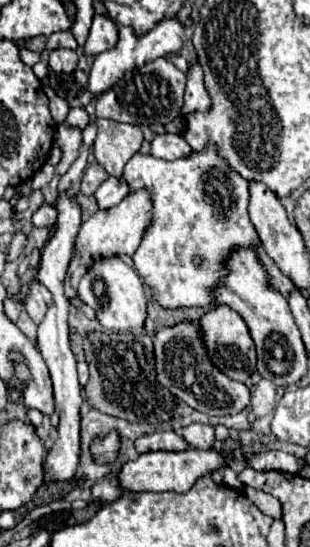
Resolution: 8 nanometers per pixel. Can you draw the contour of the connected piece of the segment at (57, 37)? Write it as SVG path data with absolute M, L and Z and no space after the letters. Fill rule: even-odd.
M55 32L47 40L47 50L53 50L53 48L71 48L71 50L77 50L77 42L75 42L71 32Z

